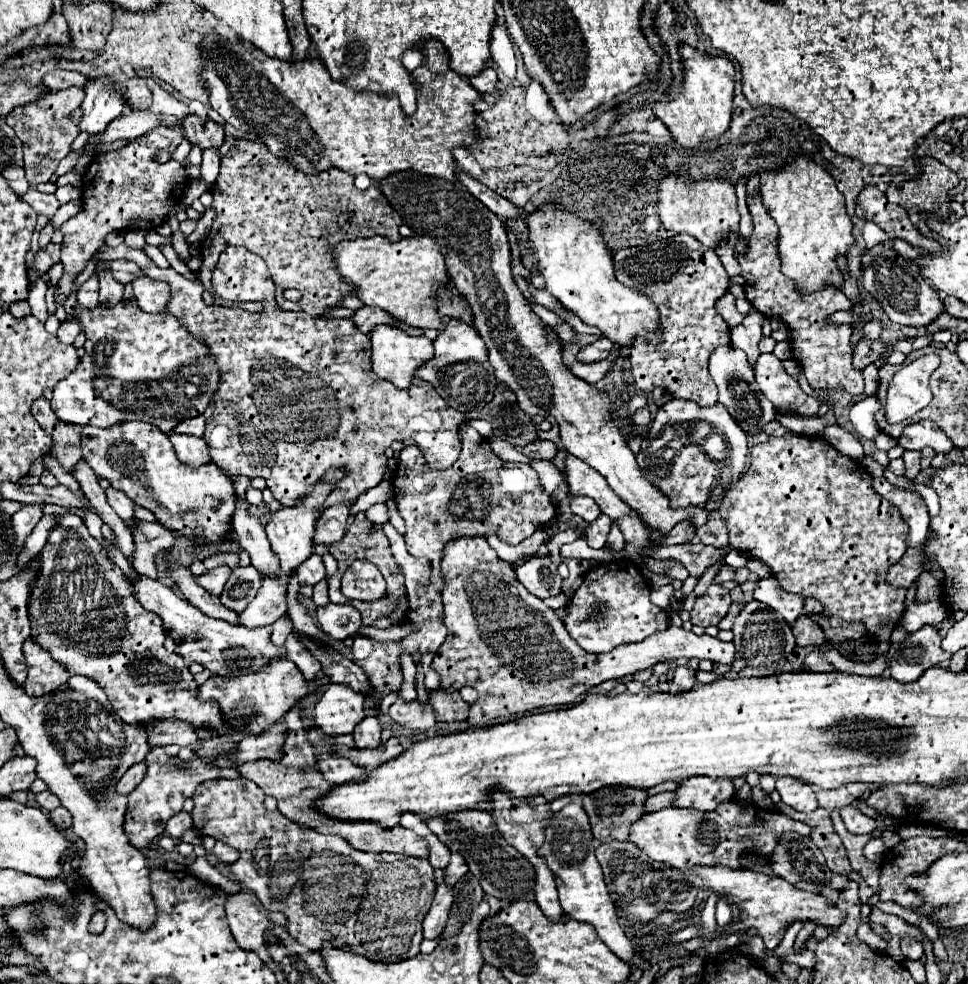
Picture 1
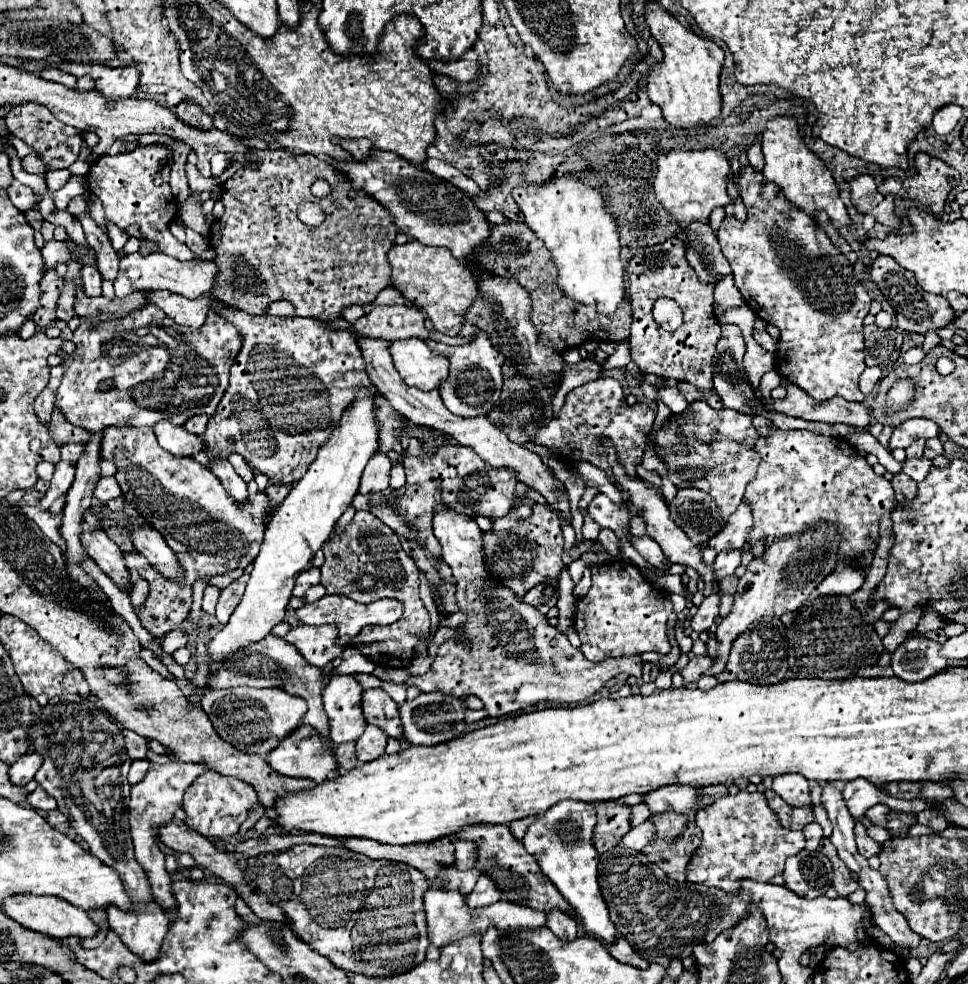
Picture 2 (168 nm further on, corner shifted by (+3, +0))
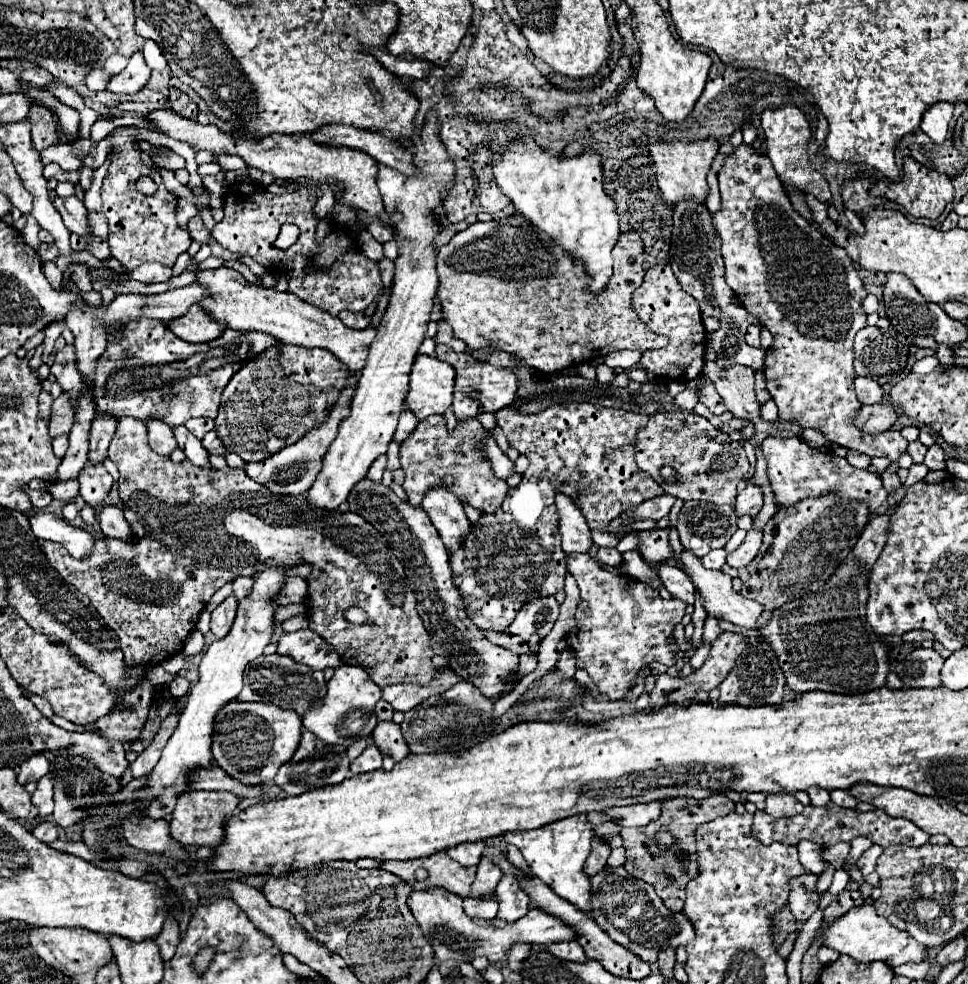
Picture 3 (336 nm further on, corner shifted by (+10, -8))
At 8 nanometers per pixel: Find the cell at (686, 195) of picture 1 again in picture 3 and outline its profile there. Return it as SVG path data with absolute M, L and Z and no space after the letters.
M704 138L704 140L658 140L648 146L648 152L652 152L654 164L656 164L656 176L658 176L658 186L662 192L662 198L668 204L676 204L678 200L686 196L694 196L698 202L706 200L708 184L706 184L706 174L710 170L710 164L714 156L718 154L718 142L716 138Z

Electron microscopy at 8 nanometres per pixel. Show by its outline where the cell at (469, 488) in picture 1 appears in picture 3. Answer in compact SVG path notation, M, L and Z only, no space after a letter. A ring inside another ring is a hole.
M434 414L420 420L414 434L408 440L404 440L400 448L402 470L406 472L402 488L406 490L408 502L412 506L420 506L424 494L434 484L444 484L462 502L470 502L474 508L482 512L494 512L506 498L508 484L506 480L496 478L492 474L492 468L488 466L488 457L480 445L487 434L488 431L478 418L460 420L460 426L456 426L456 430L446 428L442 414ZM476 441L479 441L479 448Z

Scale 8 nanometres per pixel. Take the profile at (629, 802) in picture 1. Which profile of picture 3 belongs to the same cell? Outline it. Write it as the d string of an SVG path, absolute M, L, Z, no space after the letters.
M592 838L592 852L584 864L584 872L588 876L594 876L598 874L604 866L606 866L606 860L610 856L610 846L604 844L600 838Z

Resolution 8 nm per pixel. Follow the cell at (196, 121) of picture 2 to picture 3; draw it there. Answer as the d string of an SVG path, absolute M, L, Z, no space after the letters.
M170 88L170 108L176 112L176 114L182 114L184 118L196 118L198 114L198 106L194 100L188 98L188 94L184 94L182 90L178 88Z

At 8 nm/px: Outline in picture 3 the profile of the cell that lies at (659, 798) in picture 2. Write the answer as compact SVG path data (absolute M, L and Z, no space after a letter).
M660 802L610 808L608 812L604 810L604 814L608 814L608 818L618 826L646 826L660 816Z

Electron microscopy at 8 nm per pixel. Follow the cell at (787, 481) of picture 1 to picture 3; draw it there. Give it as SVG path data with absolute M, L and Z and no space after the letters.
M768 436L762 442L762 450L768 460L768 478L770 478L774 500L778 506L792 506L810 496L836 492L842 498L848 496L848 498L856 498L858 502L868 502L874 514L874 510L888 496L888 492L882 486L882 478L878 474L854 468L846 458L840 458L834 452L814 450L800 438Z

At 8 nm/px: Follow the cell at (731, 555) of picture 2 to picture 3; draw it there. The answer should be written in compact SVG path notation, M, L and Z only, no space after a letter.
M752 528L752 530L748 532L744 544L742 544L736 552L728 554L728 564L734 566L734 568L744 568L744 566L748 566L748 564L756 558L760 546L762 546L762 530Z

